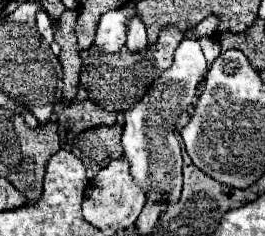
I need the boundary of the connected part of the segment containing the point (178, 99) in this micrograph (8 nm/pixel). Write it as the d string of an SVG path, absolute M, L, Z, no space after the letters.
M187 39L179 43L174 53L173 66L155 81L145 97L129 111L125 111L123 127L123 151L129 161L129 171L137 185L145 191L151 203L177 203L181 193L181 147L175 137L175 121L187 111L193 97L197 95L197 85L207 73L207 61L199 47L199 41Z

